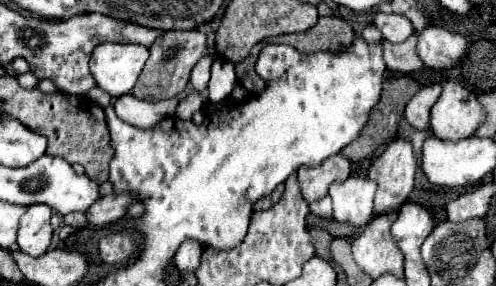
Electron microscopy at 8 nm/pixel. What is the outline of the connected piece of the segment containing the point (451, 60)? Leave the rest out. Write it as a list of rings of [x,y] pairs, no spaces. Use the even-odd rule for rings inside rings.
[[[428,26],[418,34],[418,56],[428,68],[444,70],[456,66],[468,52],[470,40],[446,28]]]

